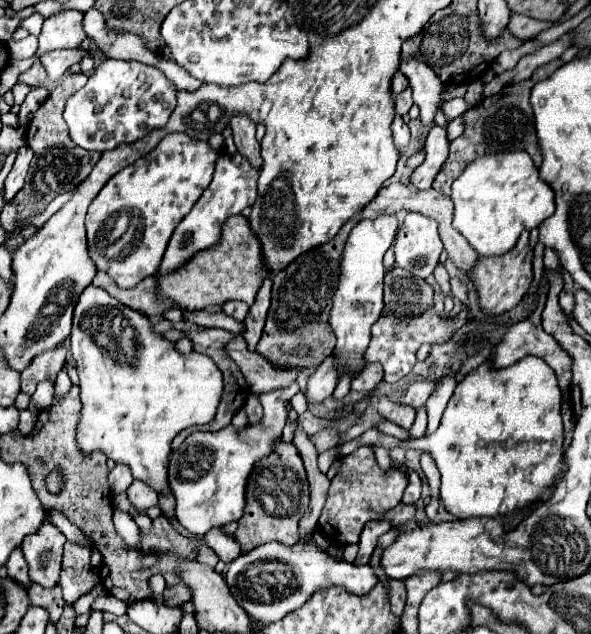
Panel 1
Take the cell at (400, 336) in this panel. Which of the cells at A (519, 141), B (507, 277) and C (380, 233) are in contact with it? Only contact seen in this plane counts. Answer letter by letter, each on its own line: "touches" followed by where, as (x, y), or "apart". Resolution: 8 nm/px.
A: apart
B: apart
C: touches (370, 337)

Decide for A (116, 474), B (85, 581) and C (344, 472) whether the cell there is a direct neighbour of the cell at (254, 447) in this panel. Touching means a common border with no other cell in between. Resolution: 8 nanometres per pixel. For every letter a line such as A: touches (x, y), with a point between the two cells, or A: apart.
A: apart
B: apart
C: apart

